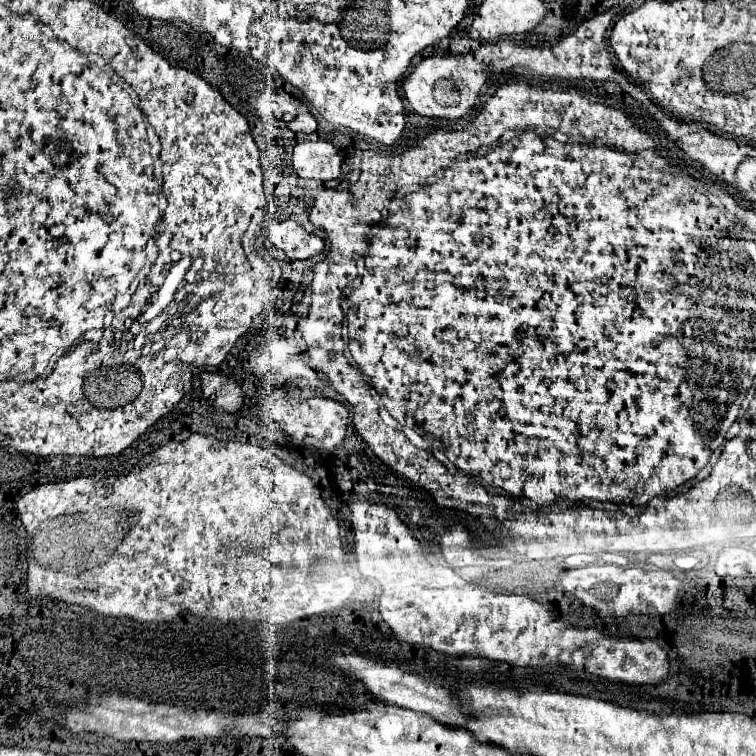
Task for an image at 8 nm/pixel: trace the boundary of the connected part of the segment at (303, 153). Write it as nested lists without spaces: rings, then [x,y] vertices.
[[[303,141],[293,149],[293,167],[303,179],[331,181],[341,173],[341,159],[329,141]]]

